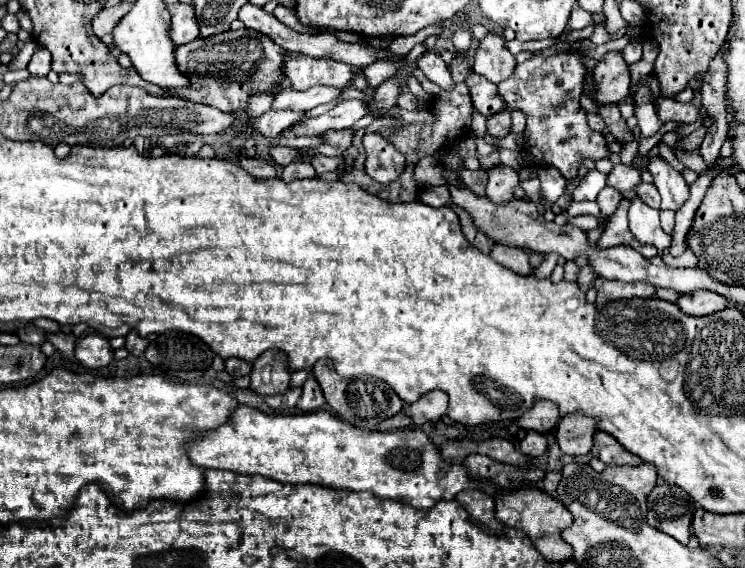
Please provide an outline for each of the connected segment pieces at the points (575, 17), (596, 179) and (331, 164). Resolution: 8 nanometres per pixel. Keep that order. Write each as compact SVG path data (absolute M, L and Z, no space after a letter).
M574 8L570 14L570 20L568 20L568 27L573 30L581 30L588 24L592 24L592 16L580 8Z
M590 170L582 180L580 184L574 188L572 192L572 198L576 202L580 200L596 200L598 192L606 186L606 174L598 172L598 170Z
M316 154L316 156L312 158L312 166L314 166L316 174L318 174L318 176L322 176L322 174L332 172L332 170L336 170L336 168L338 168L338 158L326 158L326 156Z

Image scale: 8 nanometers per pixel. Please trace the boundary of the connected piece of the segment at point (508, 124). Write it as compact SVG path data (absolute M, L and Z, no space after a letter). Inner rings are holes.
M504 110L500 114L494 114L488 118L488 134L496 140L502 140L504 136L508 136L512 130L512 118L510 112Z

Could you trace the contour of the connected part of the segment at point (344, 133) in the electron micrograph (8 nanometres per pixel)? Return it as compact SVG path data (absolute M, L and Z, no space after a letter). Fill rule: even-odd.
M332 130L332 132L326 132L324 138L326 138L326 142L330 146L346 152L350 148L350 144L352 144L352 134L354 134L352 130Z

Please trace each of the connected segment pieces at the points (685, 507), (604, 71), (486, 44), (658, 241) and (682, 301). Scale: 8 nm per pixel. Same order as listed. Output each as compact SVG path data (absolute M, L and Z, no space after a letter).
M658 480L658 486L648 496L648 524L682 544L688 544L692 514L692 498L682 488Z
M608 52L592 70L592 98L600 104L616 104L630 92L630 72L620 52Z
M488 34L474 54L474 72L494 84L506 80L514 72L514 66L514 56L504 46L504 40L496 34Z
M640 198L632 200L632 206L628 210L628 226L630 226L632 236L640 244L656 246L658 252L662 252L670 246L670 236L660 226L658 210L646 206Z
M696 290L692 294L684 294L678 298L680 310L684 310L690 316L708 316L714 312L720 312L728 306L728 300L720 294L708 292L708 290Z

